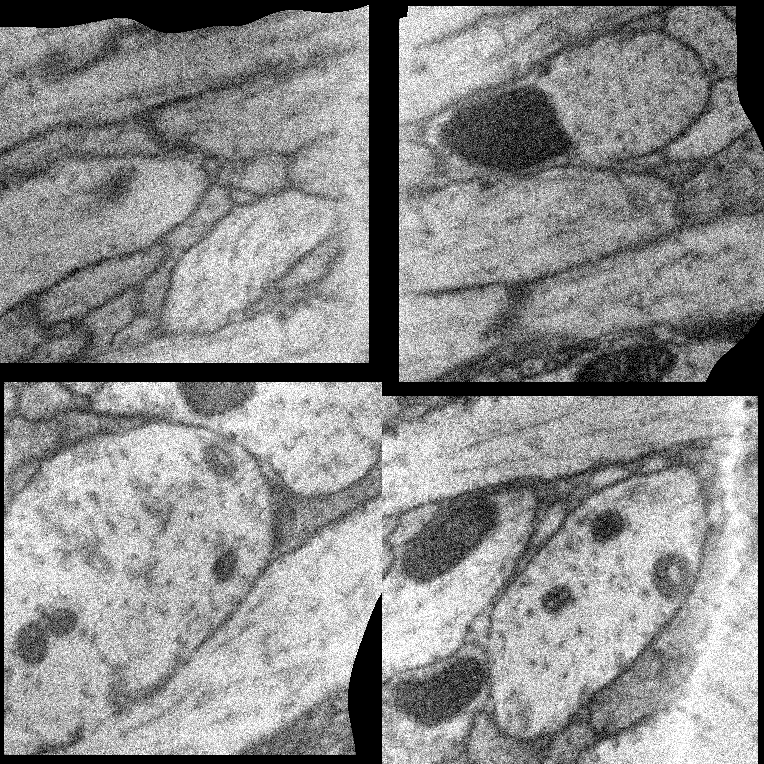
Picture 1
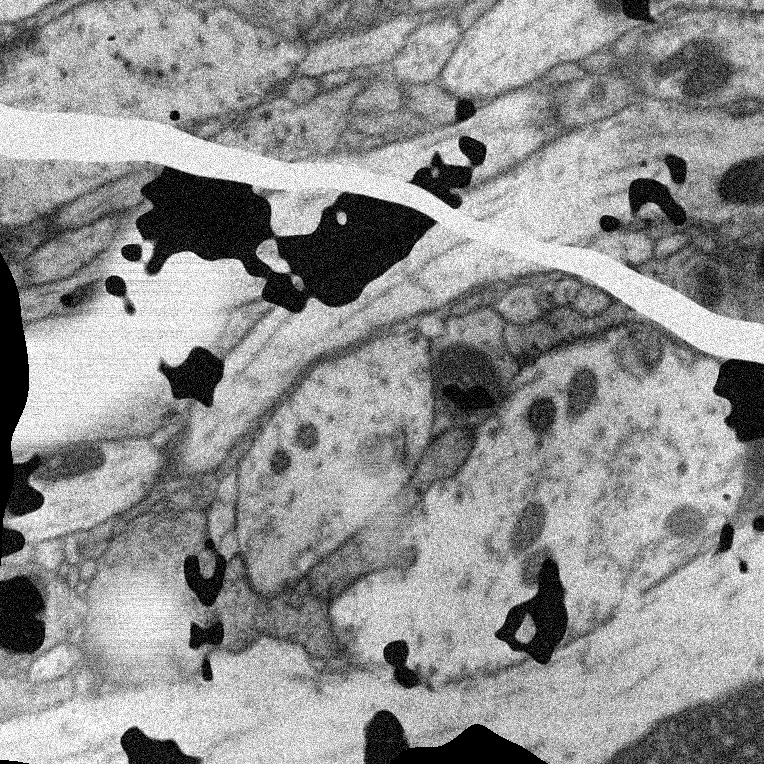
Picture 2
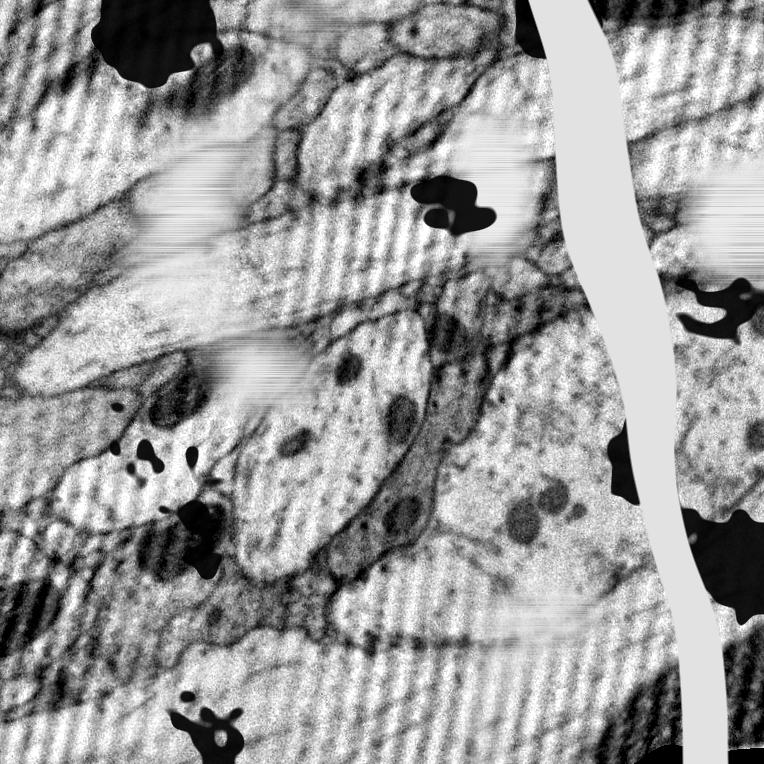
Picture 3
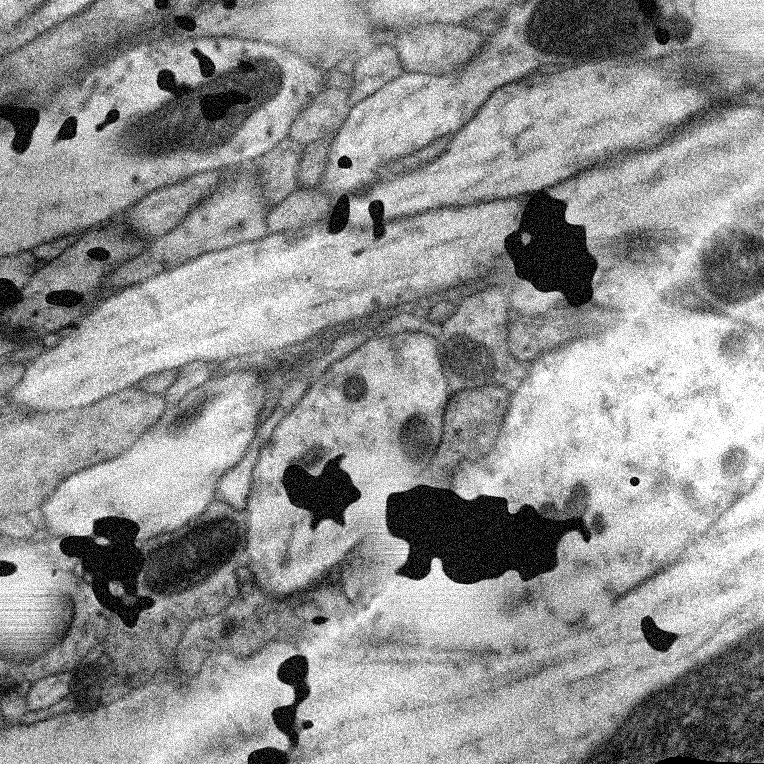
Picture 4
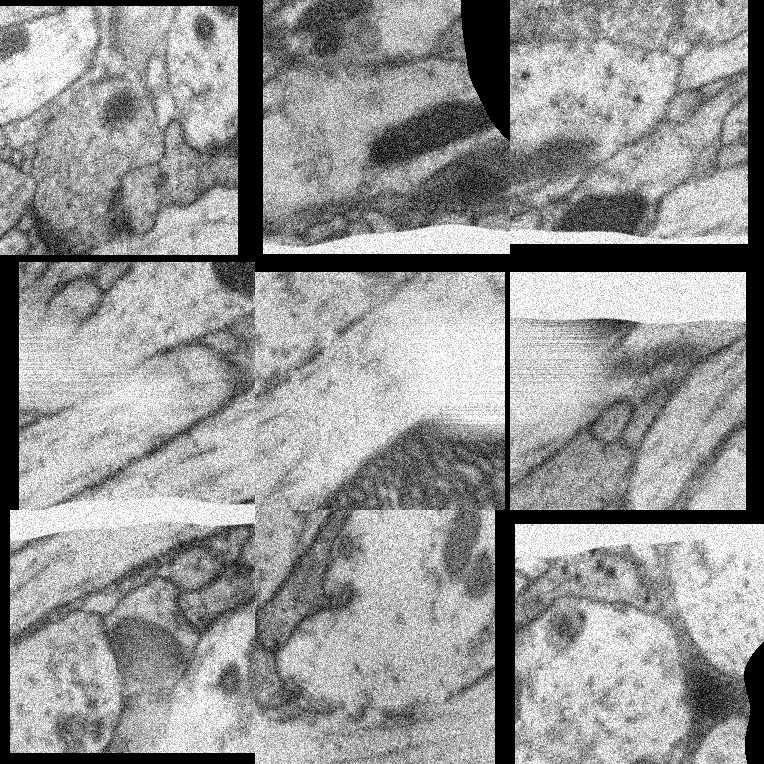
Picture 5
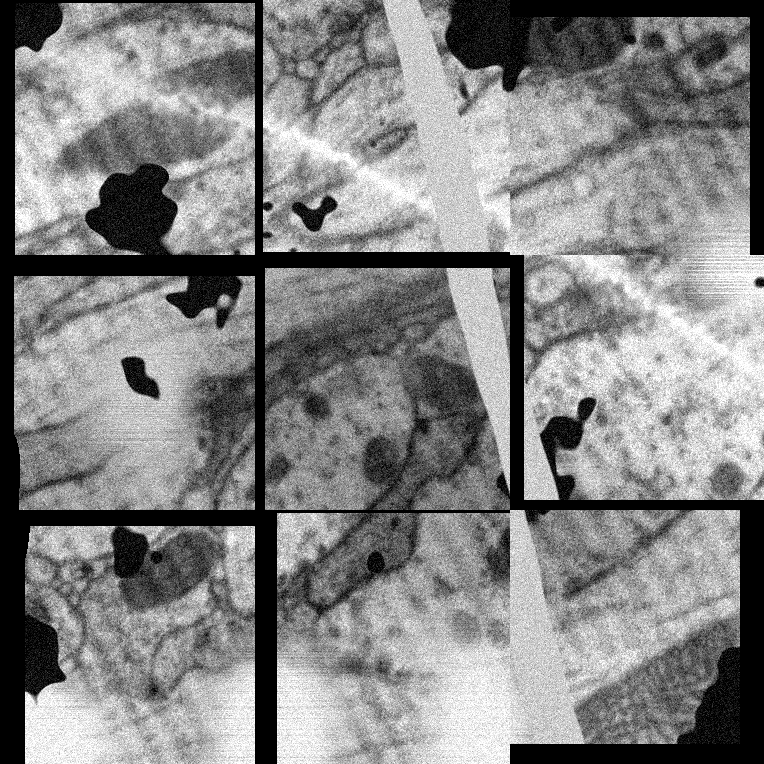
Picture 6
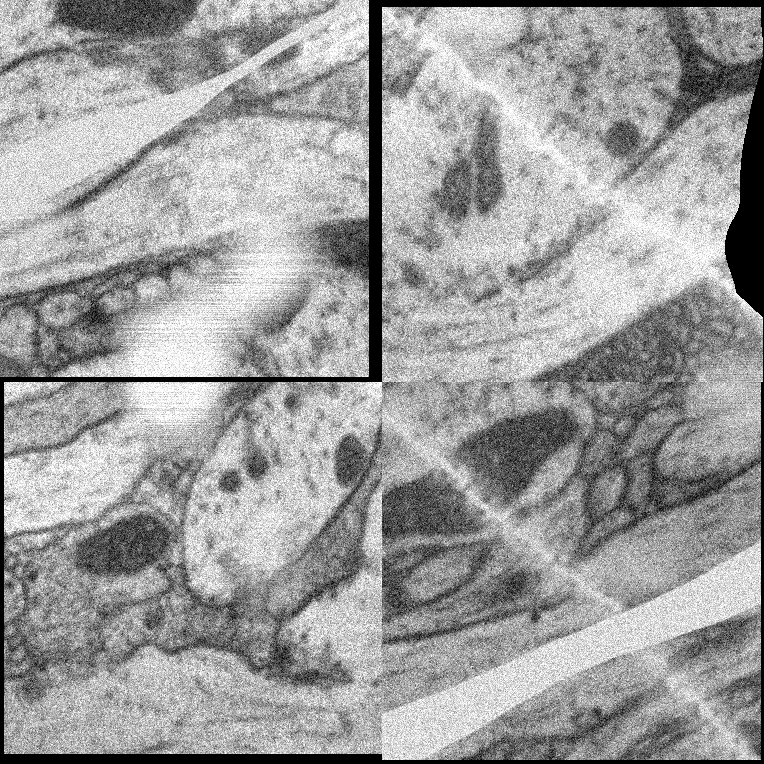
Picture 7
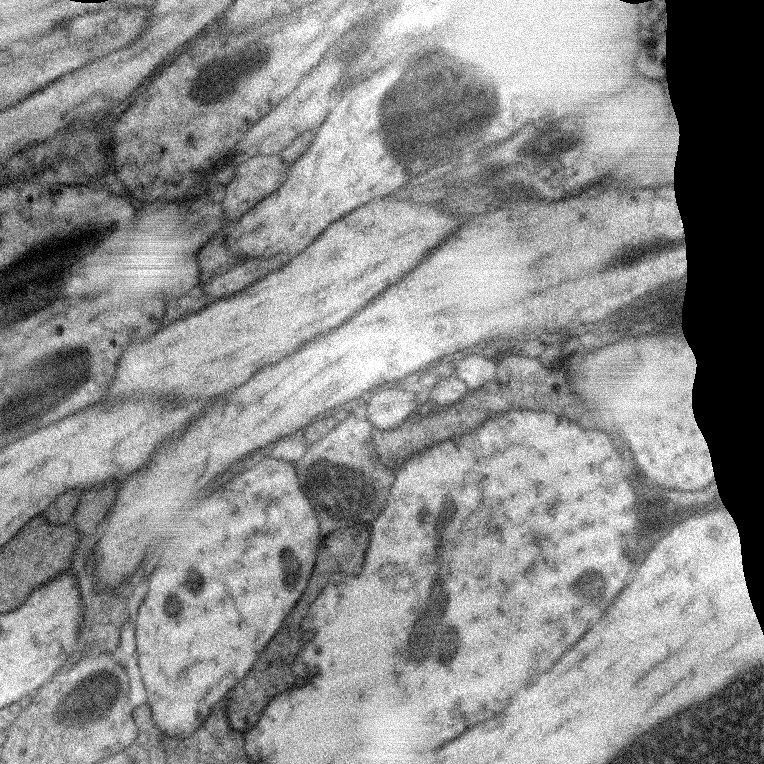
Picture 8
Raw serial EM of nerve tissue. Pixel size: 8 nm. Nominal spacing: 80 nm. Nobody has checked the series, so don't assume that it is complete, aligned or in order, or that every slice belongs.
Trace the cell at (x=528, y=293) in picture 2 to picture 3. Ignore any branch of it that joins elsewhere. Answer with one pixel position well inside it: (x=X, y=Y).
(x=516, y=276)

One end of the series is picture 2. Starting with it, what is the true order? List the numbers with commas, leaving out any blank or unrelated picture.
2, 5, 8, 7, 6, 4, 3, 1

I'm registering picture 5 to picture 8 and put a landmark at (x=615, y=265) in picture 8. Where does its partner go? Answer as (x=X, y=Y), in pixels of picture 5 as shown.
(x=428, y=137)

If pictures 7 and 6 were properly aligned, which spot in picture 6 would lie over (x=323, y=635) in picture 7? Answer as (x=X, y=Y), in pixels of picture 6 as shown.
(x=361, y=624)

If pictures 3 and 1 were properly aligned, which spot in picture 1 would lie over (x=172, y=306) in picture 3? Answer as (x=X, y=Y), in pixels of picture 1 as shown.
(x=433, y=456)

